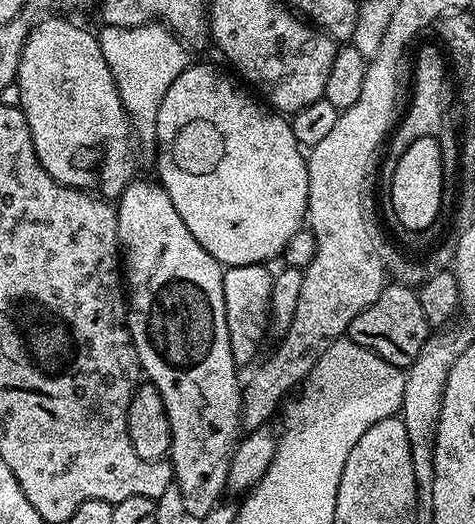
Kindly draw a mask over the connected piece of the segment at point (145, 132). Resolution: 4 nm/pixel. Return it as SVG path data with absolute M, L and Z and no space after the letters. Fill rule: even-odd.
M158 21L147 22L143 26L105 26L102 31L99 34L99 41L103 56L107 60L107 68L111 68L111 76L117 85L123 108L129 113L129 121L136 137L138 139L141 137L145 141L142 146L140 143L140 153L142 150L143 153L152 155L155 150L153 141L157 137L159 104L163 104L163 96L167 96L167 88L171 88L171 84L175 84L177 77L191 65L190 51L168 26Z

